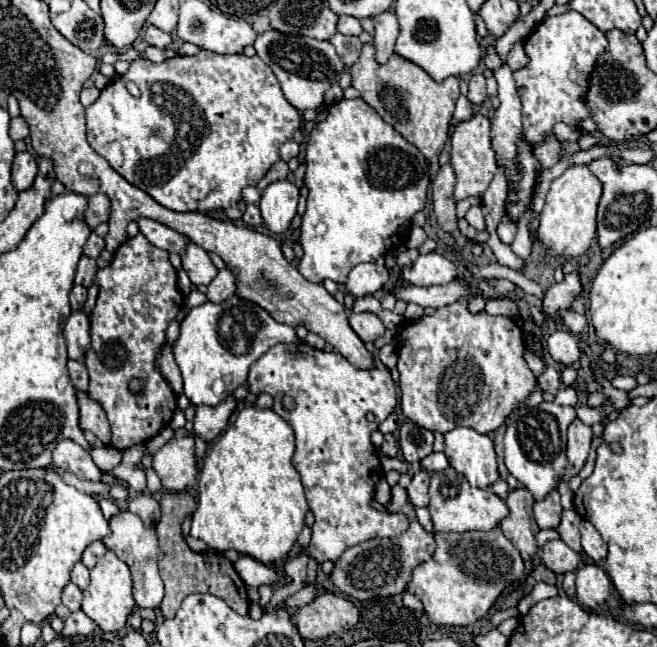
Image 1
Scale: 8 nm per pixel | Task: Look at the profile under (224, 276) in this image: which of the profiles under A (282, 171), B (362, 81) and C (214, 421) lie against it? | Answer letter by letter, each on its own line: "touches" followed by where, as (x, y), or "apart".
A: apart
B: apart
C: apart

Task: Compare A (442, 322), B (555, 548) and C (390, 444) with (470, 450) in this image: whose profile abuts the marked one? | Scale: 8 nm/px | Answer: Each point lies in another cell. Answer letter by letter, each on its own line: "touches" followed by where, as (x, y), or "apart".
A: touches (470, 427)
B: apart
C: apart

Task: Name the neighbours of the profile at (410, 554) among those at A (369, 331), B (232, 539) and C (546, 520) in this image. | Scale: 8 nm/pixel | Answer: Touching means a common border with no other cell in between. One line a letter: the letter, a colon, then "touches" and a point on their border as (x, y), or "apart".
A: apart
B: apart
C: apart

